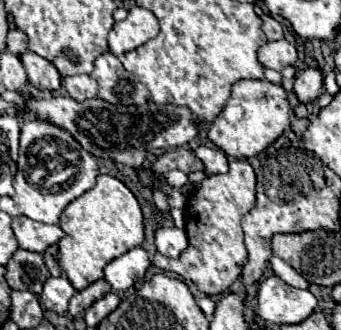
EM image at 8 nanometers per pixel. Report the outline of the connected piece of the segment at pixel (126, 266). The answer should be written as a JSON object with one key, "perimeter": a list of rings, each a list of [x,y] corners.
{"perimeter":[[[134,247],[128,253],[110,261],[104,269],[104,277],[114,291],[124,291],[130,289],[136,281],[142,281],[148,267],[150,267],[148,253],[142,247]]]}

